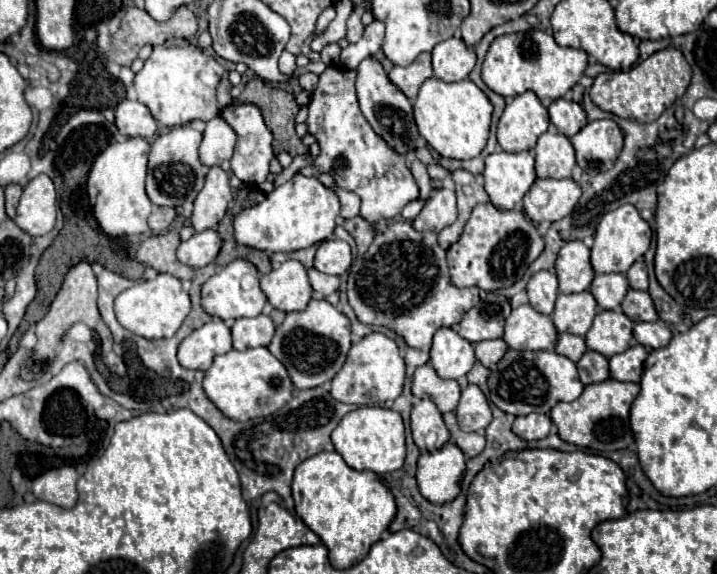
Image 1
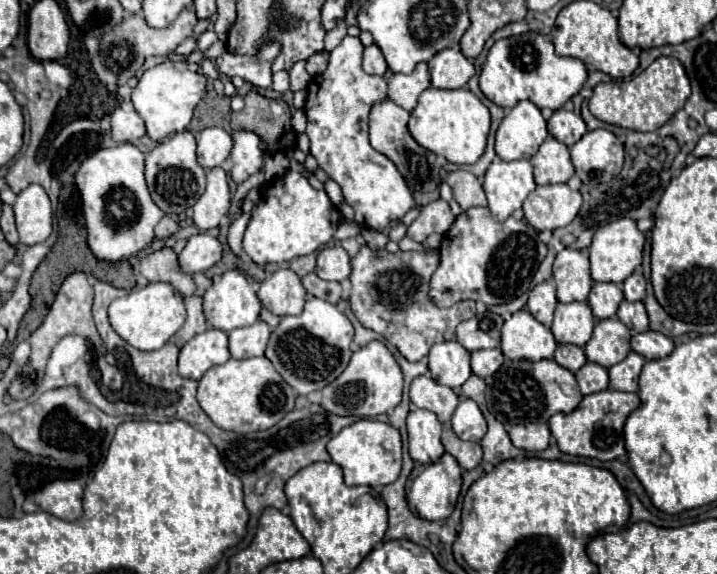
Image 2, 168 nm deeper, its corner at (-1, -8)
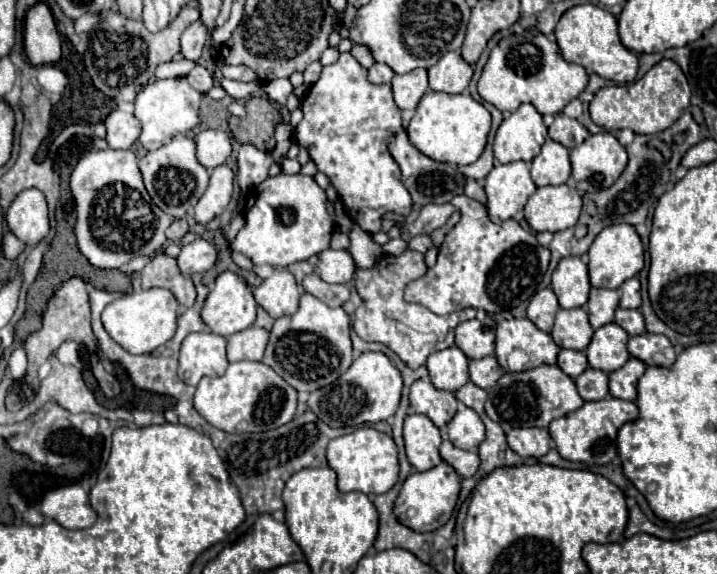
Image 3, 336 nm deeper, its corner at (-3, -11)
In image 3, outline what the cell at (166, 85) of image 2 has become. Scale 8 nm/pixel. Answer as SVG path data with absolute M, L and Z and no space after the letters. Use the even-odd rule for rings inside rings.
M186 76L156 80L142 88L134 100L136 104L136 118L142 122L140 144L146 150L156 150L168 144L176 134L186 134L198 124L198 108L200 108L200 92L190 86Z

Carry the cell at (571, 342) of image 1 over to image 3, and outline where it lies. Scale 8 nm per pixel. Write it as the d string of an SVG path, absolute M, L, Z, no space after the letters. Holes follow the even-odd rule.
M560 350L558 354L558 366L572 378L580 376L588 368L586 354L580 350Z

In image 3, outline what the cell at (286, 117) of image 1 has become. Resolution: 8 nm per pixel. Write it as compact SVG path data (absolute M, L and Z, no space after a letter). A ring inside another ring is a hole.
M250 98L246 102L248 114L240 118L240 122L234 128L238 142L254 144L262 152L272 152L276 146L274 130L278 124L282 124L282 114L272 106L268 98ZM238 126L244 126L242 132L236 132Z

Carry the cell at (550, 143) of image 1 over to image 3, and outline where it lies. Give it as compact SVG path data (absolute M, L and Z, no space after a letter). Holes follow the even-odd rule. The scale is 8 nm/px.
M546 138L542 152L532 160L532 180L536 186L556 186L564 184L572 174L568 150L554 142L552 138Z

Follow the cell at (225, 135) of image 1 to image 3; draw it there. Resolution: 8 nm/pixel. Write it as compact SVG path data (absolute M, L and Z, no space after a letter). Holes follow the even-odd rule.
M202 130L196 136L196 148L198 148L196 152L198 162L208 170L226 164L228 156L232 154L230 136L222 130Z

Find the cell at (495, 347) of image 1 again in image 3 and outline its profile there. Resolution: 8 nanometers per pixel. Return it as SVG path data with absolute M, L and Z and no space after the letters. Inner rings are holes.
M486 356L480 360L470 360L470 380L488 390L492 388L492 384L496 384L496 380L504 374L504 370L500 368L496 356Z

